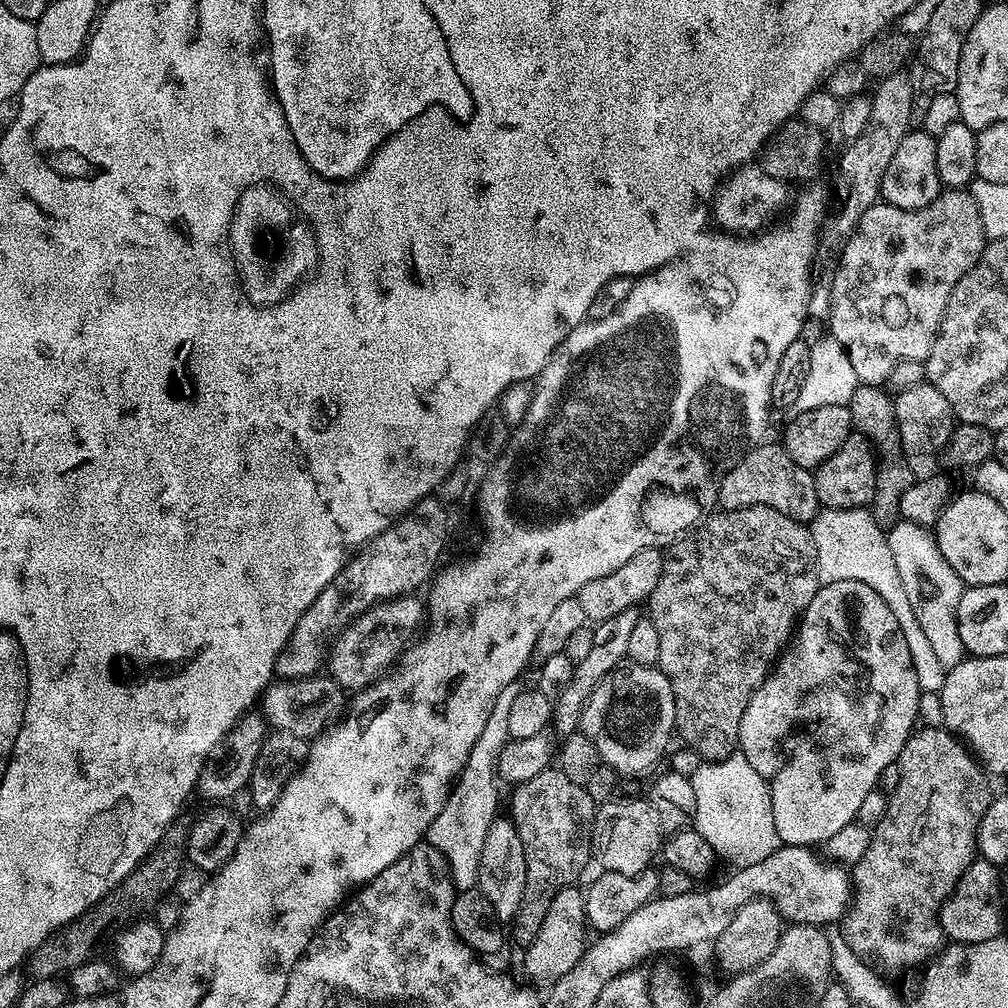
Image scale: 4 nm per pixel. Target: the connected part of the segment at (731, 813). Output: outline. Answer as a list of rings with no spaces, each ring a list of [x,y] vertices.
[[[733,754],[727,756],[724,760],[713,760],[704,762],[698,767],[697,772],[691,776],[692,785],[694,786],[694,827],[698,834],[702,834],[702,838],[706,838],[706,842],[710,842],[710,846],[716,851],[717,857],[721,859],[730,858],[734,866],[745,868],[754,862],[762,862],[762,858],[770,858],[770,854],[774,854],[782,847],[780,835],[778,834],[778,826],[774,826],[774,806],[772,805],[772,789],[769,781],[762,778],[762,774],[758,774],[758,770],[754,770],[754,766],[750,766],[750,762],[742,754]]]

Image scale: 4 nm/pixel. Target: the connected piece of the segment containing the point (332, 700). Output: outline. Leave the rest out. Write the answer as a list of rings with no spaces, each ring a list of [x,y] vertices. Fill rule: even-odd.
[[[317,674],[303,680],[285,679],[283,683],[269,684],[262,697],[262,715],[273,729],[294,734],[300,740],[311,741],[329,726],[340,724],[346,712],[346,692],[331,675]]]

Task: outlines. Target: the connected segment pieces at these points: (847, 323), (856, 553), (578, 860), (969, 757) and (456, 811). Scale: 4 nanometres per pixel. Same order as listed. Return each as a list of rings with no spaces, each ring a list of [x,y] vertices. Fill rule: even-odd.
[[[944,190],[930,206],[922,206],[922,210],[902,210],[893,204],[877,202],[862,214],[854,231],[847,237],[844,250],[840,254],[840,266],[832,278],[830,287],[830,301],[826,313],[828,322],[832,326],[830,336],[846,350],[850,362],[854,365],[854,374],[858,374],[861,384],[887,385],[890,378],[890,370],[894,370],[900,362],[914,362],[915,360],[927,361],[930,350],[936,341],[936,334],[940,331],[940,323],[944,321],[944,311],[950,302],[950,294],[954,286],[974,267],[980,260],[980,255],[986,243],[982,218],[980,217],[979,204],[971,191],[968,190]]]
[[[824,508],[811,521],[810,531],[816,547],[816,573],[821,585],[862,582],[870,586],[870,590],[874,590],[874,594],[878,594],[878,598],[890,606],[894,618],[898,618],[902,638],[906,638],[906,646],[914,662],[914,674],[918,674],[920,691],[940,693],[948,677],[948,669],[942,666],[930,641],[926,639],[922,625],[918,623],[914,609],[910,607],[910,597],[902,587],[898,566],[894,566],[894,554],[890,554],[885,529],[877,524],[871,511],[868,508]]]
[[[556,766],[548,767],[542,774],[534,774],[534,778],[515,785],[511,792],[510,819],[518,830],[518,838],[522,838],[526,854],[526,890],[514,927],[517,942],[526,946],[538,938],[538,929],[546,919],[550,902],[554,902],[554,894],[575,885],[588,859],[593,859],[592,831],[598,805],[592,801],[584,785],[570,782],[570,778]]]
[[[924,726],[913,731],[912,737],[908,739],[906,746],[900,752],[899,768],[900,781],[896,784],[896,793],[891,793],[886,814],[879,824],[875,825],[872,842],[866,850],[866,854],[862,854],[860,861],[854,865],[854,907],[847,913],[842,927],[848,943],[861,956],[871,958],[873,961],[881,960],[882,963],[889,964],[892,968],[910,968],[914,964],[923,965],[925,962],[931,961],[945,943],[944,931],[940,929],[940,907],[944,905],[946,898],[962,878],[962,874],[972,865],[972,861],[977,859],[976,831],[982,822],[982,814],[986,814],[989,804],[994,799],[994,792],[988,789],[989,777],[980,761],[953,733],[943,726],[939,728]]]
[[[515,680],[510,682],[510,686],[506,686],[506,690],[502,690],[502,694],[498,694],[498,698],[494,702],[494,710],[490,714],[486,726],[482,729],[482,734],[478,734],[478,742],[474,742],[474,750],[470,754],[466,766],[460,771],[455,784],[452,785],[448,801],[442,806],[438,818],[434,818],[434,822],[428,828],[427,843],[437,848],[448,860],[448,868],[452,871],[452,880],[460,890],[472,890],[477,887],[478,866],[482,862],[482,842],[486,842],[486,830],[490,830],[493,820],[498,816],[496,807],[500,804],[500,792],[496,789],[496,784],[498,785],[497,768],[502,750],[510,739],[506,722],[509,720],[514,698],[518,698],[518,694],[522,694],[524,690],[525,685],[520,680]]]

